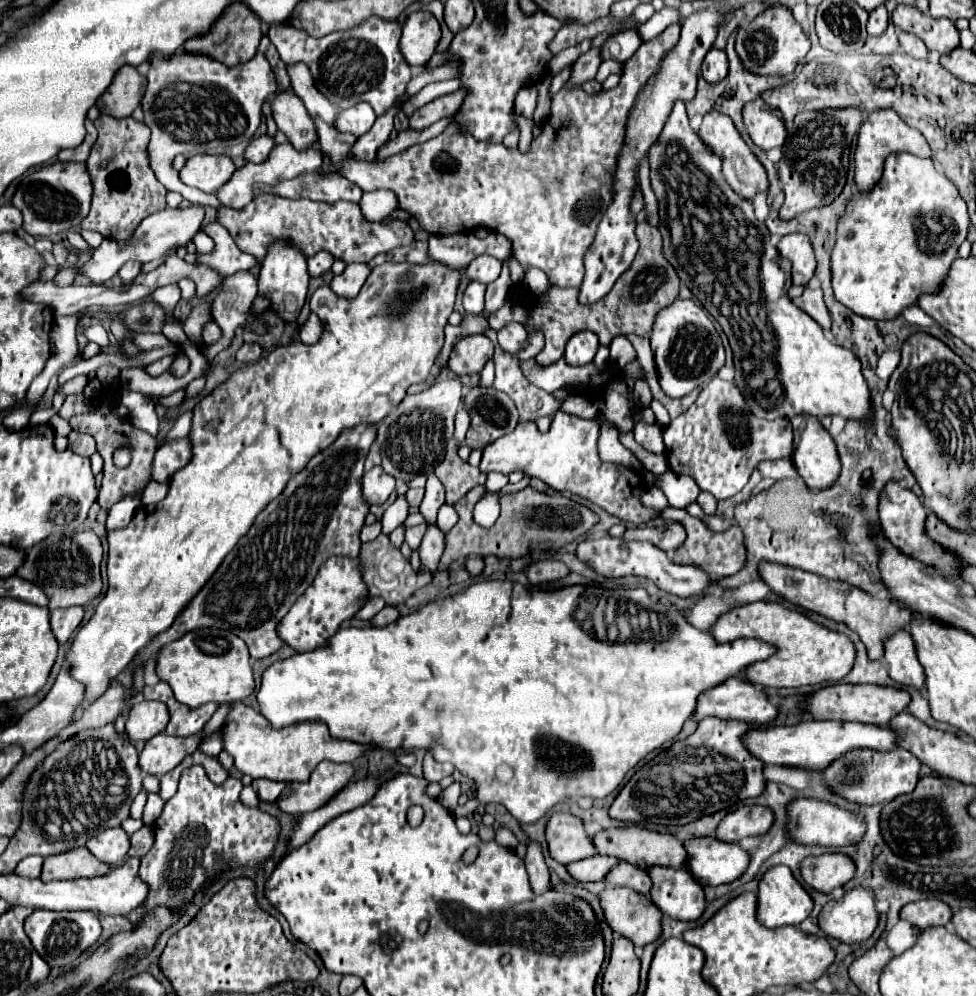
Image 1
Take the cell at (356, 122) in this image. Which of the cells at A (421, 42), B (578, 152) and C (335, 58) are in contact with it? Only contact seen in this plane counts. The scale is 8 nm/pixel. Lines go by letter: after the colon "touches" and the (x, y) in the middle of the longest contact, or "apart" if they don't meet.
A: apart
B: touches (342, 130)
C: touches (360, 102)

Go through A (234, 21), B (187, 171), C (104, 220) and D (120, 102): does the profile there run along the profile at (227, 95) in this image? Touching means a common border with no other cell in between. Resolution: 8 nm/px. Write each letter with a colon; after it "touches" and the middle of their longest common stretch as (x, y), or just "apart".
A: touches (217, 59)
B: touches (193, 187)
C: touches (150, 158)
D: touches (144, 91)

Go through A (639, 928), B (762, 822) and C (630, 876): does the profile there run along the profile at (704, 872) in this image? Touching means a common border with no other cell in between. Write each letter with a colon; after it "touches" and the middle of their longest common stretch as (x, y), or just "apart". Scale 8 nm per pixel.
A: apart
B: touches (724, 840)
C: apart

